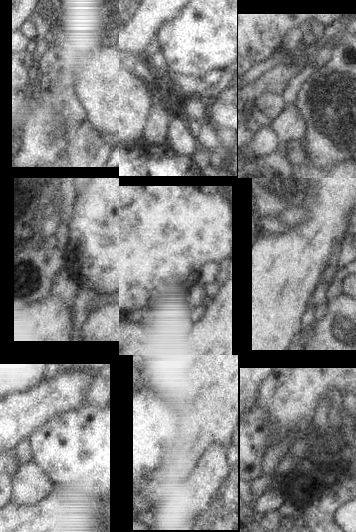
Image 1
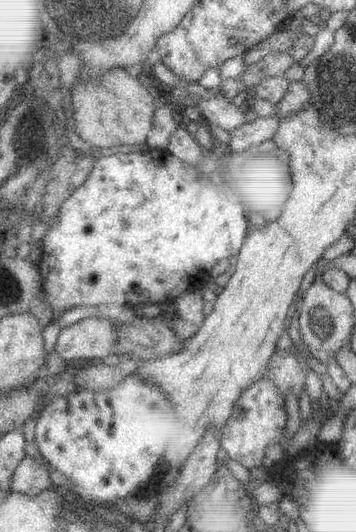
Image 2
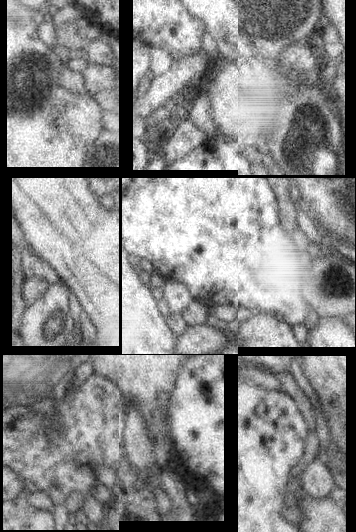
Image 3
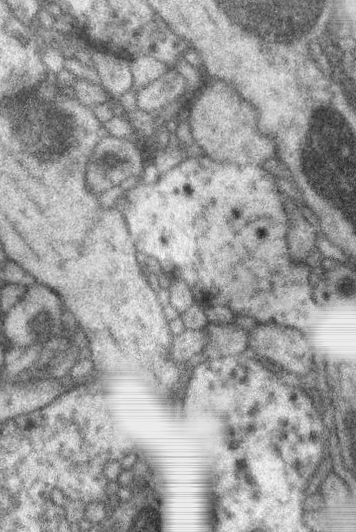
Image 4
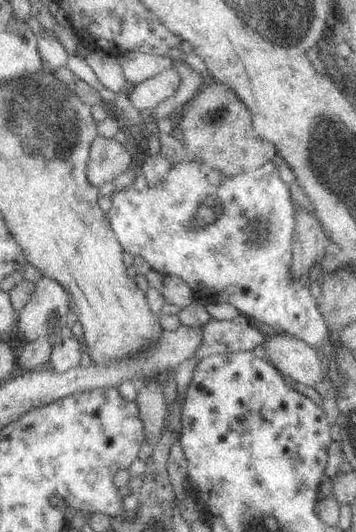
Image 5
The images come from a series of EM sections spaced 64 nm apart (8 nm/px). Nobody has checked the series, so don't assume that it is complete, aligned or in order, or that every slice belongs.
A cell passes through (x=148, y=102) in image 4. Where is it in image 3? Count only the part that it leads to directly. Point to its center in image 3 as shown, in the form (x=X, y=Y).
(x=179, y=73)

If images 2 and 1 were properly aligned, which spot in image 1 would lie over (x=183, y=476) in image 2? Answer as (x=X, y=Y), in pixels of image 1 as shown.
(x=196, y=472)

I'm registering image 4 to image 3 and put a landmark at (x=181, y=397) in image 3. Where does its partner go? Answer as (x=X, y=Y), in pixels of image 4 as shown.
(x=192, y=403)

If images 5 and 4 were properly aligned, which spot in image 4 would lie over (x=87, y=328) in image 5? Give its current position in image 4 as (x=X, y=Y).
(x=92, y=330)

